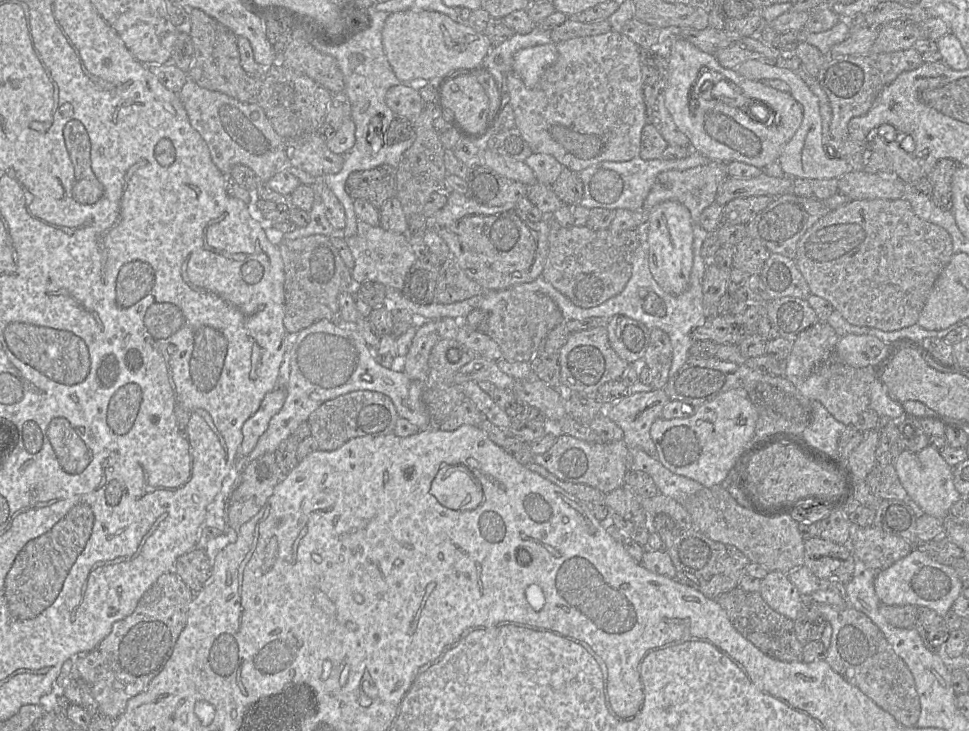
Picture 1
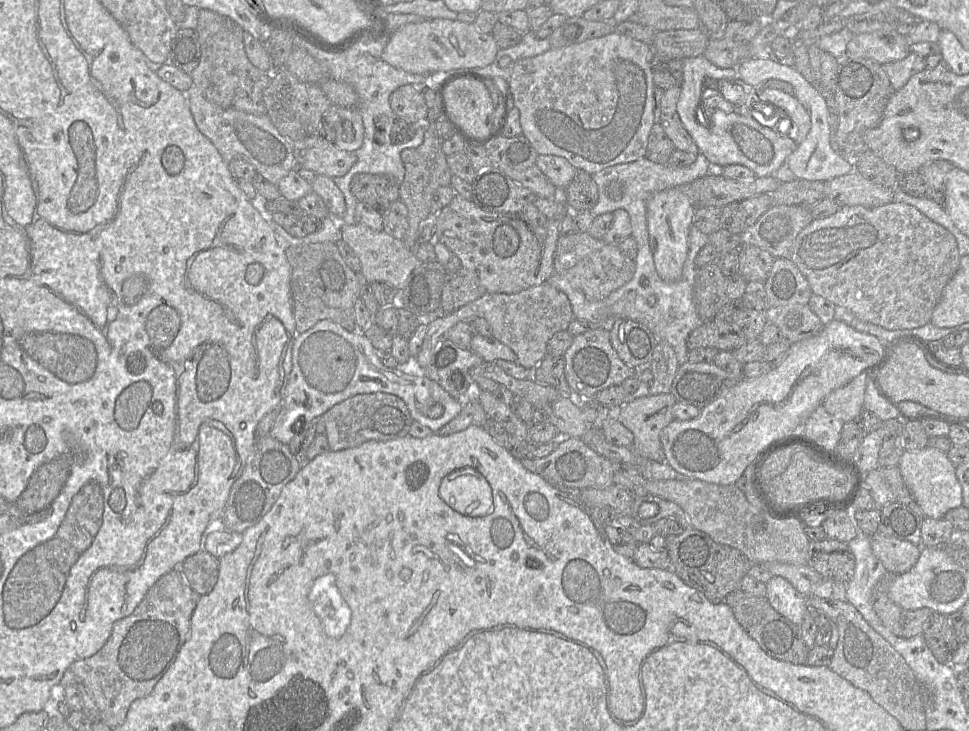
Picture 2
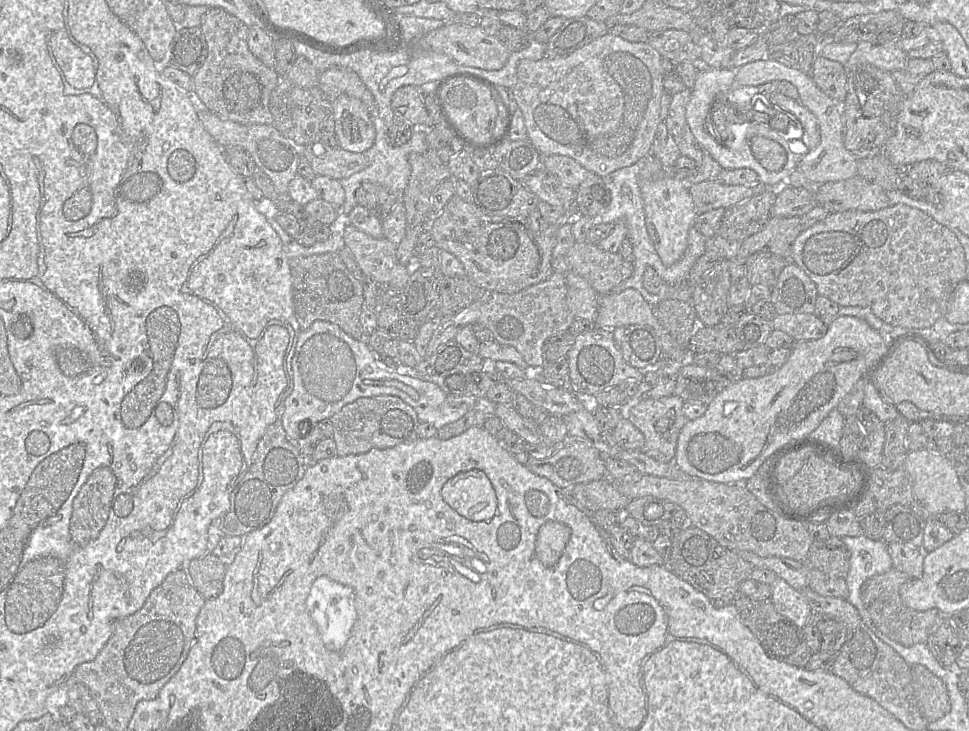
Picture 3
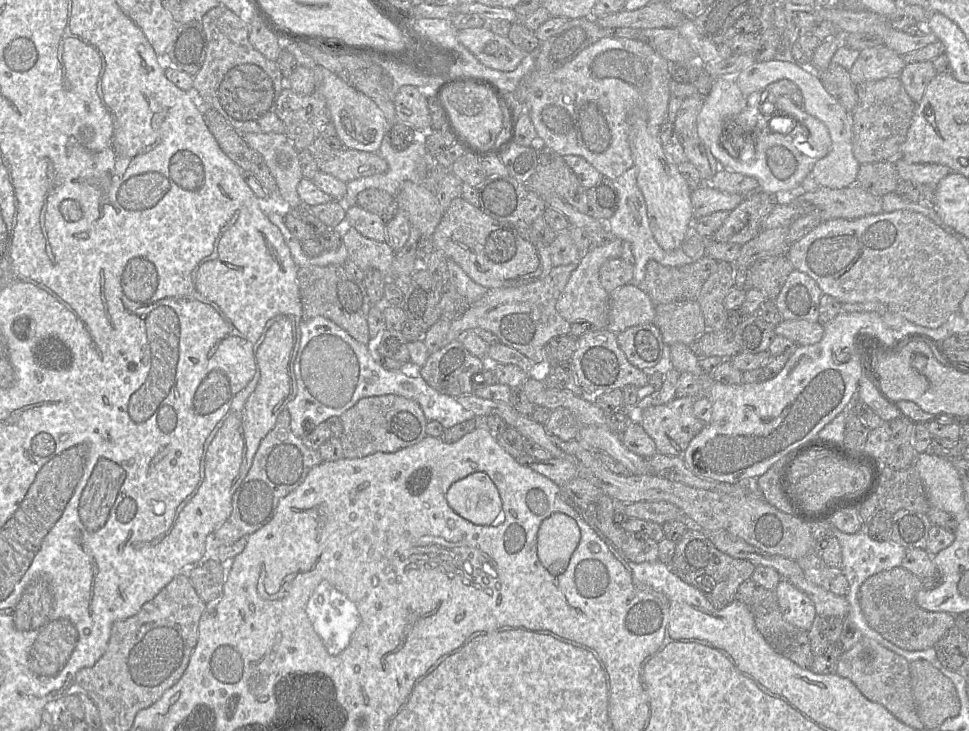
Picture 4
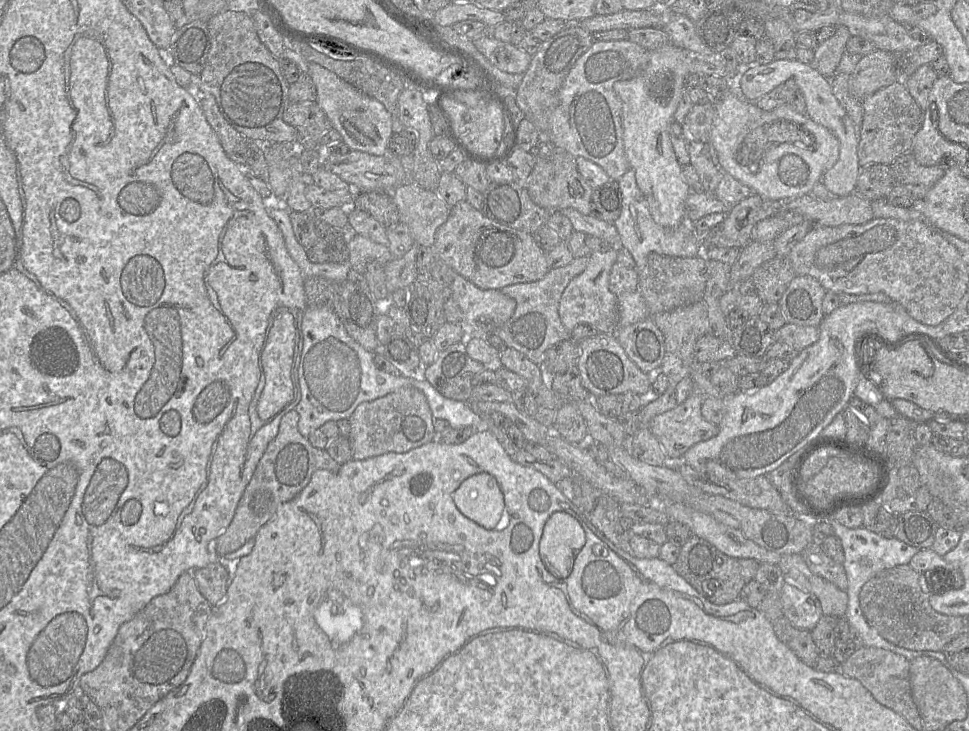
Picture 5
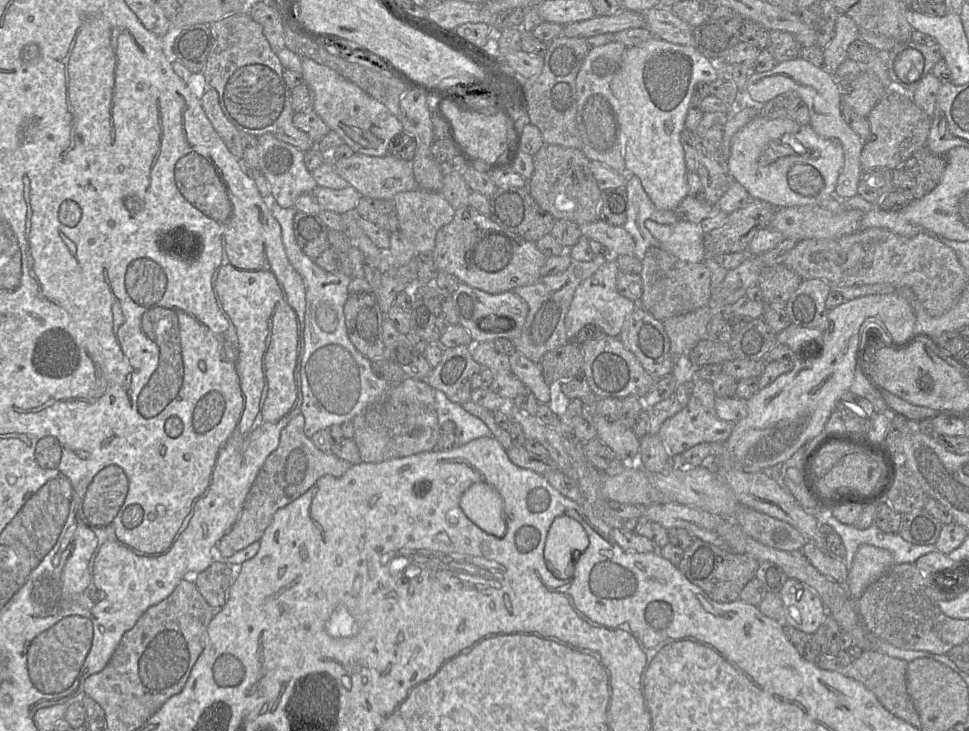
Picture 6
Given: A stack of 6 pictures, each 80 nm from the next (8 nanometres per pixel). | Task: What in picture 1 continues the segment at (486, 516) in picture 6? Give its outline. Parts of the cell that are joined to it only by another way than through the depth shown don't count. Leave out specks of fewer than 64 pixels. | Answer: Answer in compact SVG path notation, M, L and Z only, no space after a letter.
M465 467L440 469L430 489L441 505L455 511L473 510L483 500L480 482Z

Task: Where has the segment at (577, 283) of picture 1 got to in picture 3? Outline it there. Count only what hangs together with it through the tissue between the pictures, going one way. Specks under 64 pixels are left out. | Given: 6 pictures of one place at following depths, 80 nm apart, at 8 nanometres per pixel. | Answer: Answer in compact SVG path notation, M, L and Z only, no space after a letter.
M587 241L575 243L568 252L569 271L584 278L590 286L599 294L605 295L627 280L634 272L634 265L625 261L619 253L611 253L600 249L597 245Z

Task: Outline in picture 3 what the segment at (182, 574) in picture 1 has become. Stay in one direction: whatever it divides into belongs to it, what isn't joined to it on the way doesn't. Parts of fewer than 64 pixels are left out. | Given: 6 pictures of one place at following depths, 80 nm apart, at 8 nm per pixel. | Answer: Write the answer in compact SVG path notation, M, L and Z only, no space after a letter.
M212 552L191 560L185 565L184 570L205 600L215 599L221 594L226 565Z

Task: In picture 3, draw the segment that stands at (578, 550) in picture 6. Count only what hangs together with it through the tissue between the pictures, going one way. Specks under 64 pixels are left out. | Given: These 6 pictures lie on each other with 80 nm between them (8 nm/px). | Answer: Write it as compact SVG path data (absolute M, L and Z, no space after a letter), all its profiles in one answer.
M548 521L539 529L535 554L544 567L555 566L570 539L571 530L563 523Z

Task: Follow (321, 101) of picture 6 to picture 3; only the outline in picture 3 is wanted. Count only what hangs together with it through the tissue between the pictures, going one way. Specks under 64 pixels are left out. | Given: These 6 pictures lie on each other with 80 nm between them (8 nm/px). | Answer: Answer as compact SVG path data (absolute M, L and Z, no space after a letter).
M341 94L331 102L338 146L354 153L364 153L375 141L375 127L370 109L359 99Z

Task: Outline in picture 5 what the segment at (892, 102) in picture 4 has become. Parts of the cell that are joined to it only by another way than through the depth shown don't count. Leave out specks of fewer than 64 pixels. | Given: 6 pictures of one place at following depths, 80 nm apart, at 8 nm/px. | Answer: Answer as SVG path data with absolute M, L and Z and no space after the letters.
M896 80L889 86L879 89L862 101L863 119L859 127L858 159L861 167L871 164L891 165L900 156L911 153L915 135L924 120L924 111L907 90L903 81Z

